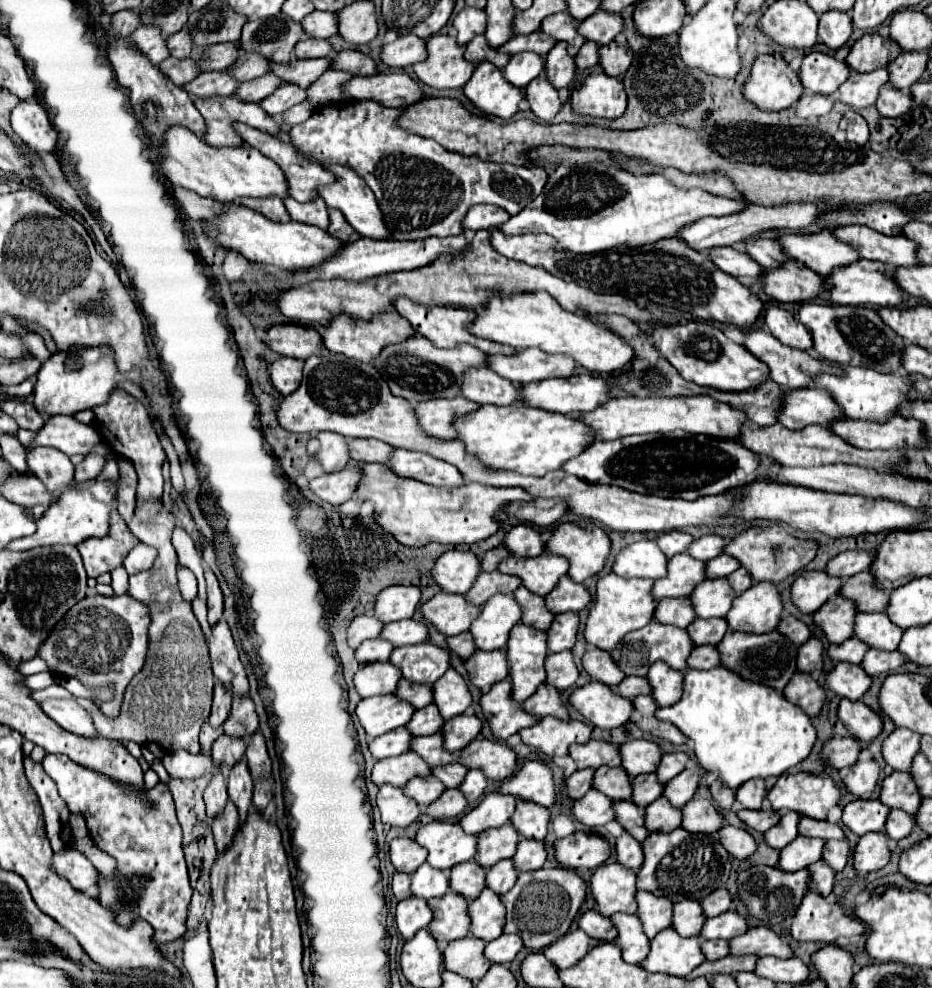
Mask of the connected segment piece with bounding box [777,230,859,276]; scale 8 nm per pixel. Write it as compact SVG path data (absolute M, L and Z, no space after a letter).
M831 230L817 234L785 234L785 238L777 238L777 242L791 260L803 262L819 276L827 276L833 268L859 260L857 250L837 242Z

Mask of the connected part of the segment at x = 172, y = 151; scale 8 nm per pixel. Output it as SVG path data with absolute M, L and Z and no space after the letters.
M171 126L159 142L159 162L167 180L175 186L197 192L219 202L233 202L243 196L287 196L287 180L277 164L259 154L255 148L243 146L209 146L183 126Z

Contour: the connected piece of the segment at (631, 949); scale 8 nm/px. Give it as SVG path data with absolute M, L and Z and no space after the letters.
M613 914L613 924L619 930L617 946L623 952L623 960L627 964L641 964L643 958L649 954L649 938L641 930L641 920L637 914Z

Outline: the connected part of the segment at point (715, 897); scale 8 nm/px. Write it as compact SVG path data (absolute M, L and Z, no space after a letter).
M719 888L713 894L705 896L701 900L701 904L703 904L703 910L707 916L719 916L731 908L731 894L725 888Z

